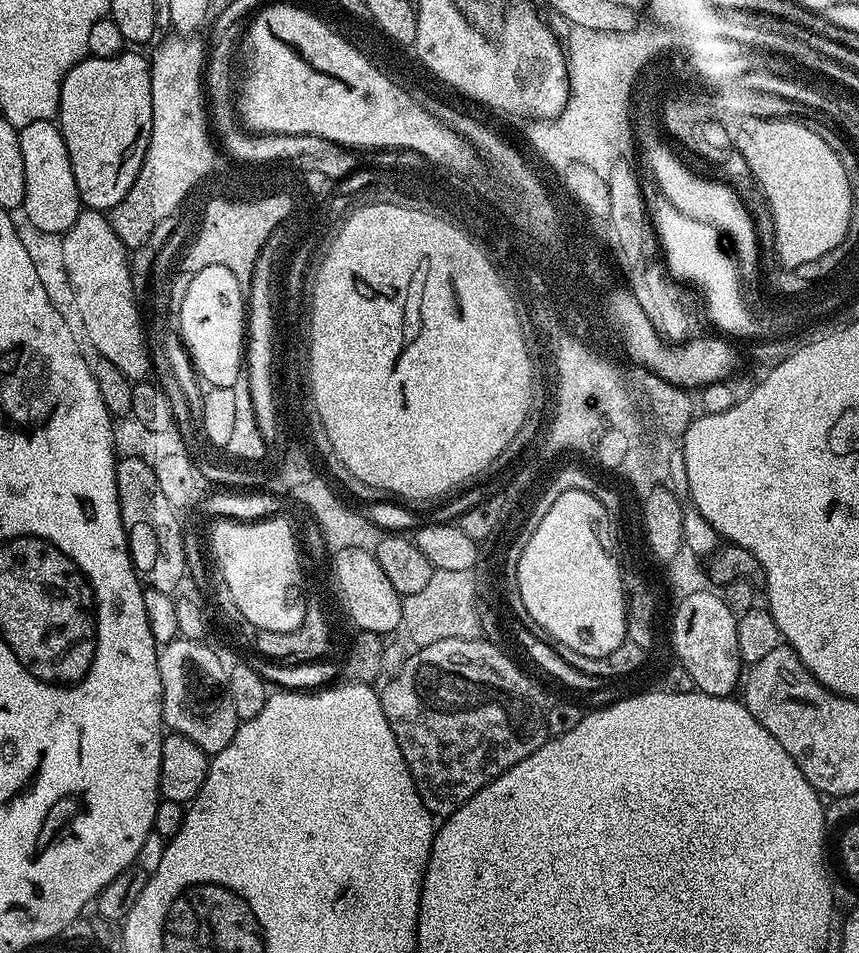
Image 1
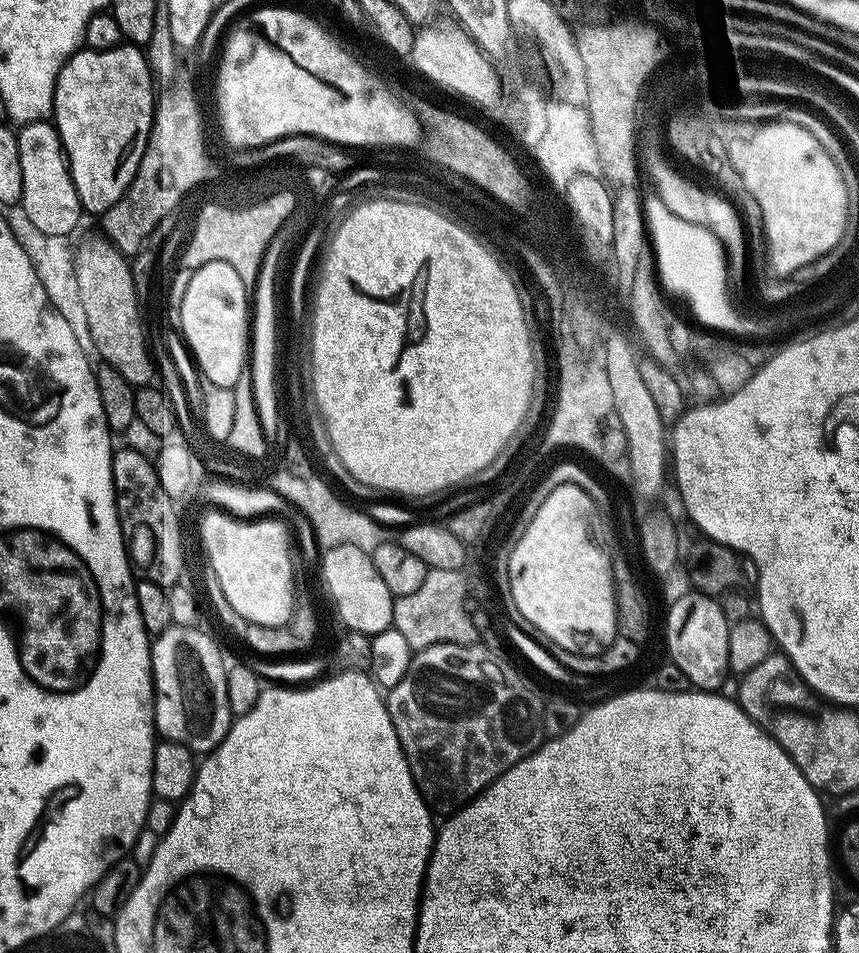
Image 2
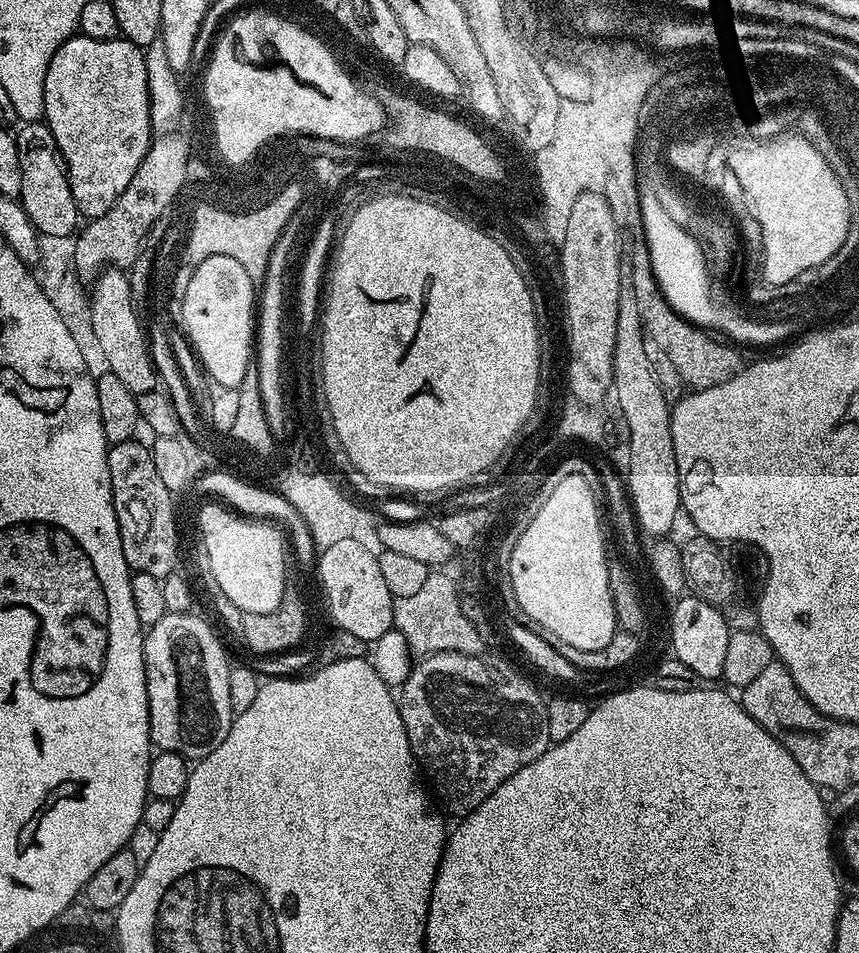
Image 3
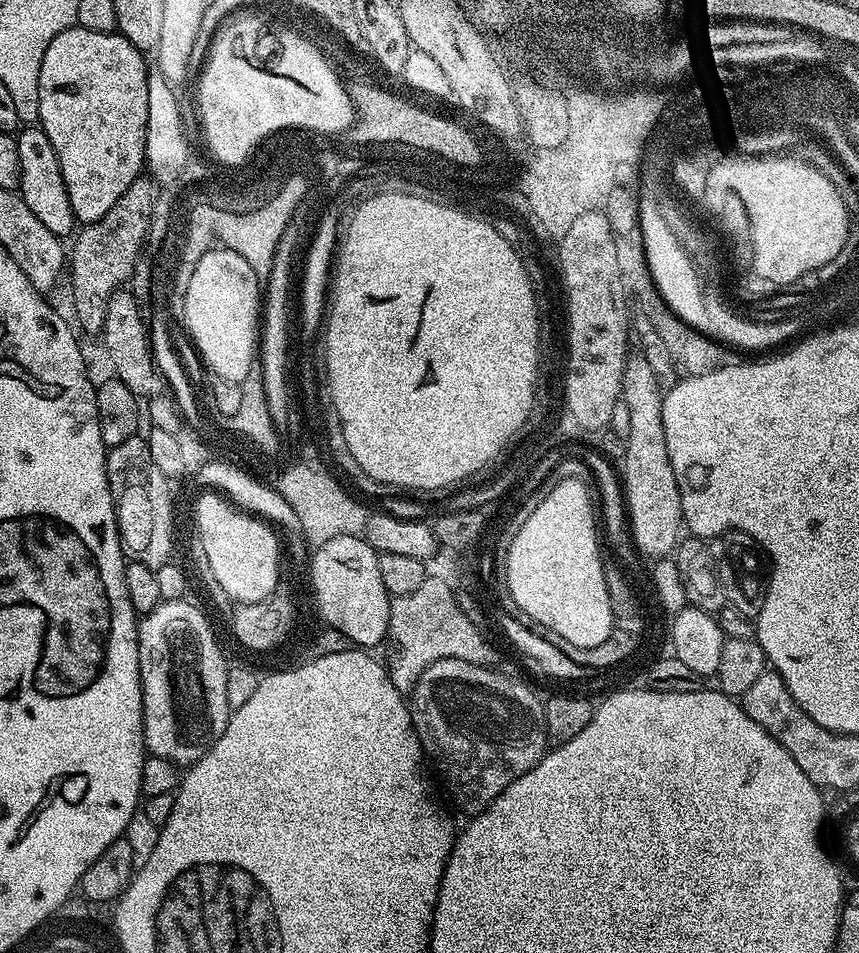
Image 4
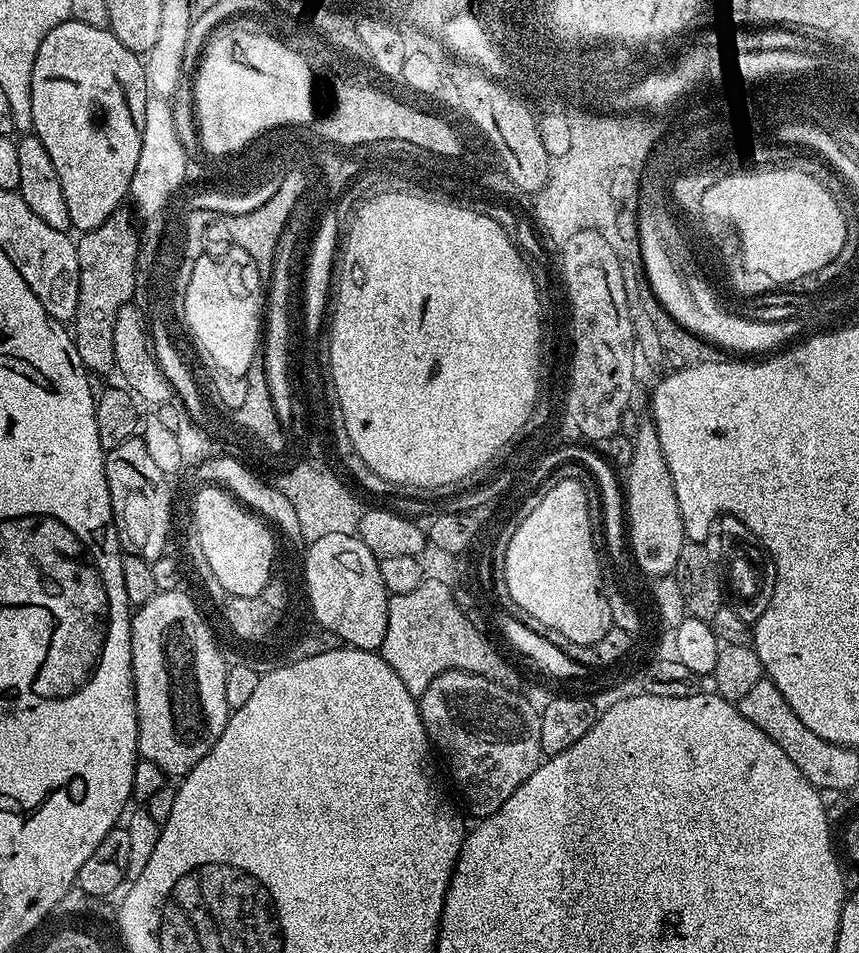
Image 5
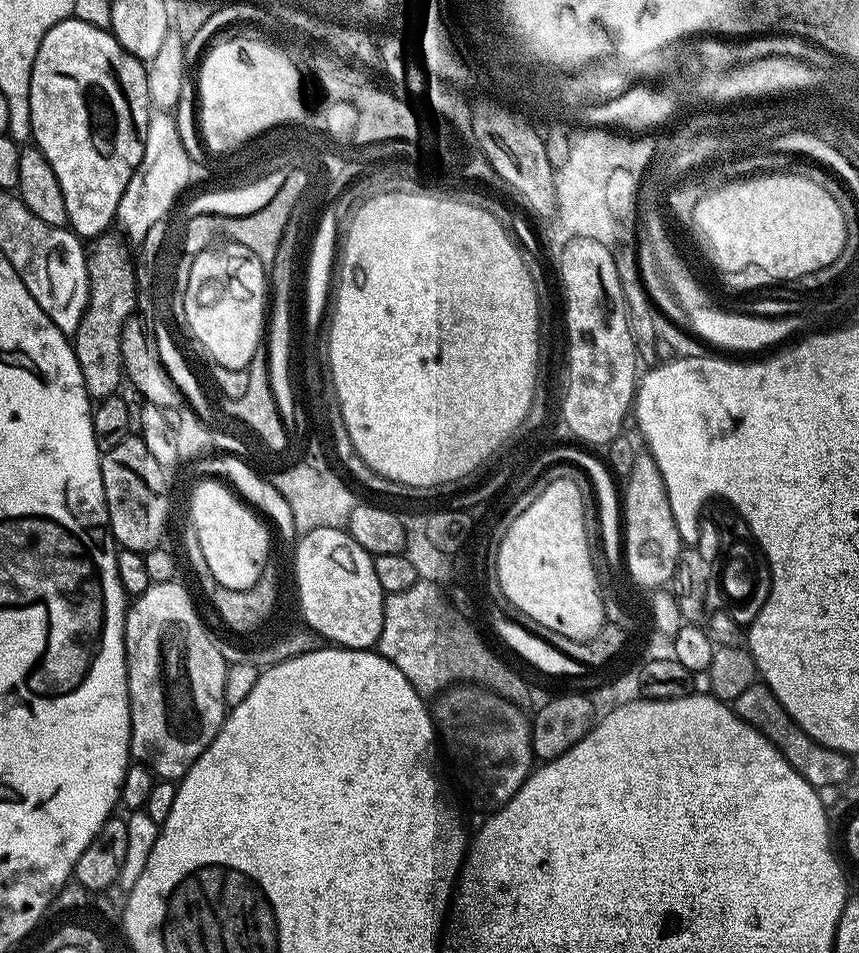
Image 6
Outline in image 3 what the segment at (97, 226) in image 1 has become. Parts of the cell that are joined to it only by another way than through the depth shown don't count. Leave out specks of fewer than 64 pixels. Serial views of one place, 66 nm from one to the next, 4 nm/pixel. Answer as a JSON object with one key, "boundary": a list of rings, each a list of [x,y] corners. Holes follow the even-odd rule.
{"boundary":[[[108,266],[100,274],[92,288],[92,298],[87,304],[90,319],[93,320],[93,334],[98,338],[98,346],[107,355],[109,370],[122,378],[131,392],[139,394],[154,391],[158,388],[158,371],[153,363],[145,325],[140,325],[140,316],[136,313],[138,304],[132,294],[129,273],[115,266]]]}

